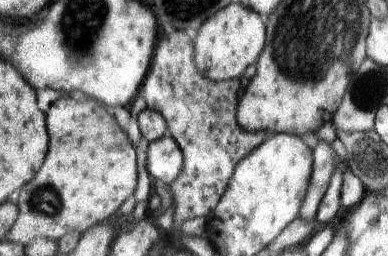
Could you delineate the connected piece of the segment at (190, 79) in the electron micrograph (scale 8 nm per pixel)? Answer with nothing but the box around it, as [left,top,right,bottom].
[141,30,268,229]

